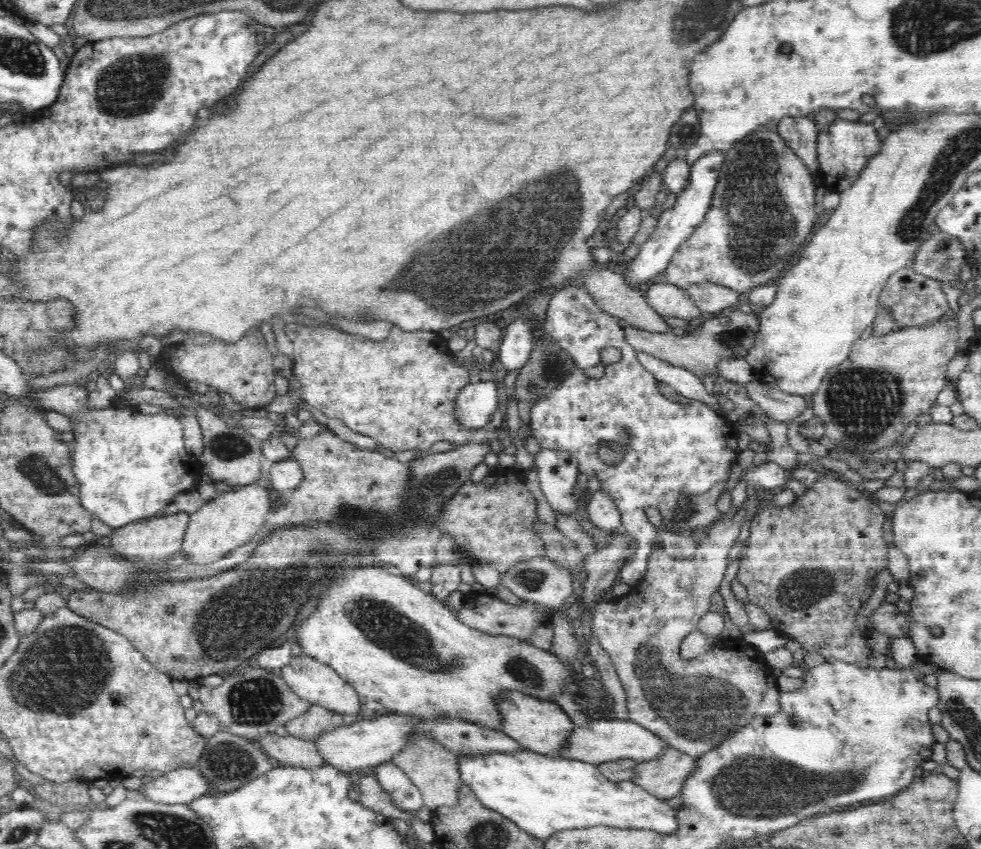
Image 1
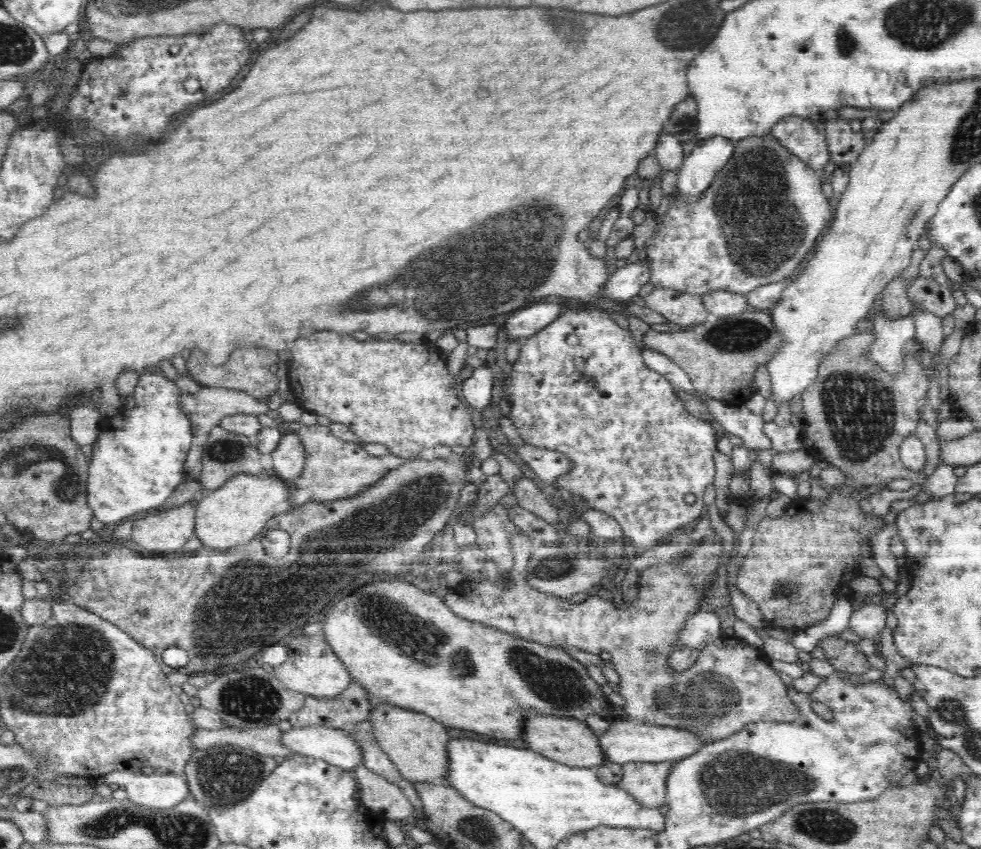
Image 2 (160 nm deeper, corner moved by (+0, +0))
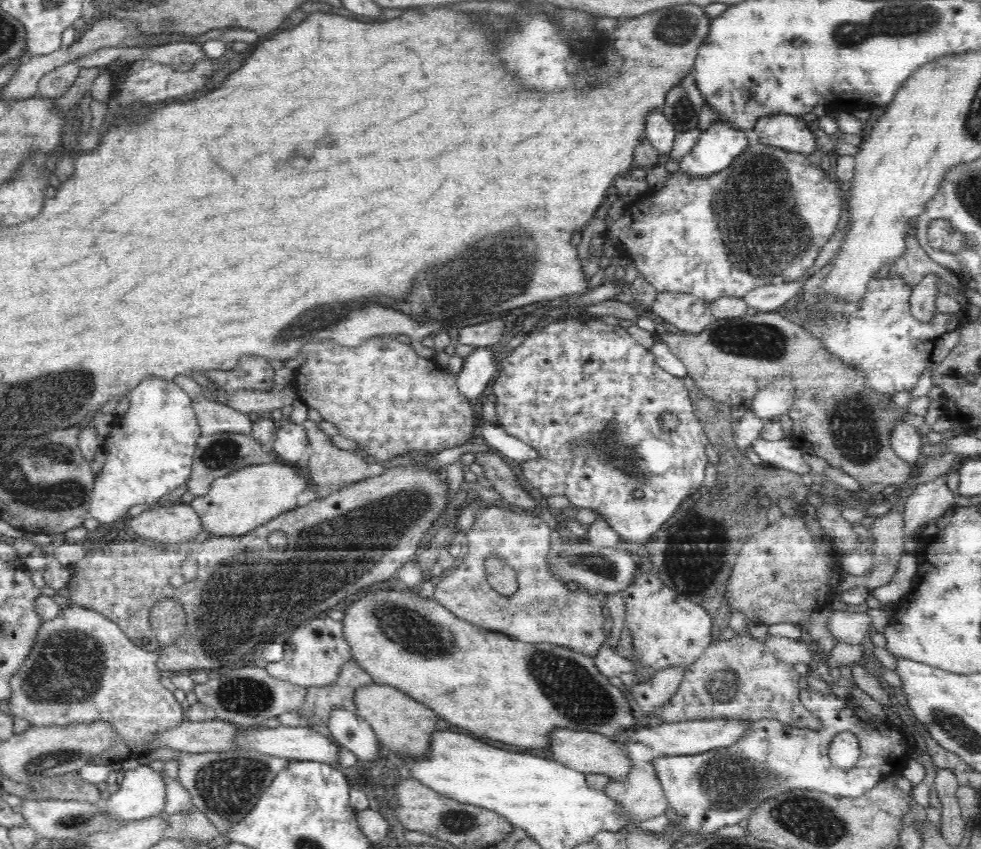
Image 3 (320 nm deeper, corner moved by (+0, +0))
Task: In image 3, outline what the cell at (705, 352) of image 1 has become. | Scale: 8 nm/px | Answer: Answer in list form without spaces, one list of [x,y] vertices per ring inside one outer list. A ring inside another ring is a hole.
[[[746,311],[735,319],[715,319],[699,333],[662,333],[659,338],[670,347],[687,368],[688,379],[694,381],[695,386],[714,401],[734,406],[748,408],[757,392],[766,388],[767,384],[776,377],[790,375],[794,387],[794,404],[788,411],[792,420],[790,440],[800,450],[814,452],[824,458],[829,466],[840,468],[853,476],[864,488],[867,496],[880,496],[879,491],[886,486],[903,484],[911,478],[910,472],[914,465],[901,459],[891,444],[892,428],[898,422],[904,422],[906,409],[896,406],[893,400],[894,393],[877,392],[868,385],[868,377],[860,368],[844,364],[829,349],[824,341],[816,340],[808,331],[798,326],[782,311],[762,312]]]

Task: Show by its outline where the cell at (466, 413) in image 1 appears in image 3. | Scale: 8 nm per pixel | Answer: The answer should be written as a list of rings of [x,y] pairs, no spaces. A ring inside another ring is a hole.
[[[476,347],[468,356],[463,358],[463,367],[457,375],[457,387],[460,393],[468,399],[476,402],[482,394],[487,384],[490,384],[490,378],[496,374],[496,362],[492,351],[487,347]]]

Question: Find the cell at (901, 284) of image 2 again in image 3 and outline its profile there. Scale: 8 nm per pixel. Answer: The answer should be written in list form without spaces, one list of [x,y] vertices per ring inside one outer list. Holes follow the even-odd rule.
[[[906,236],[906,252],[887,272],[889,278],[899,278],[906,286],[913,287],[921,282],[926,274],[937,274],[946,283],[951,283],[958,292],[965,286],[961,277],[948,268],[932,261],[920,246],[915,236]]]

